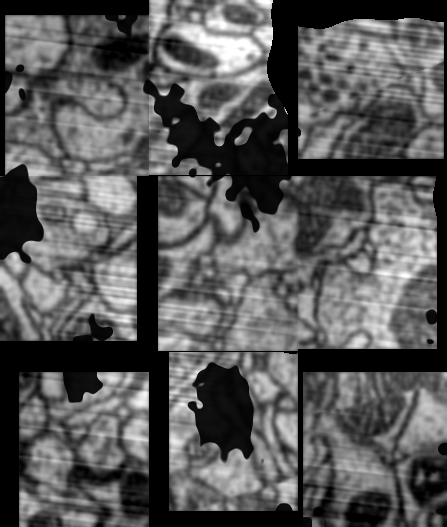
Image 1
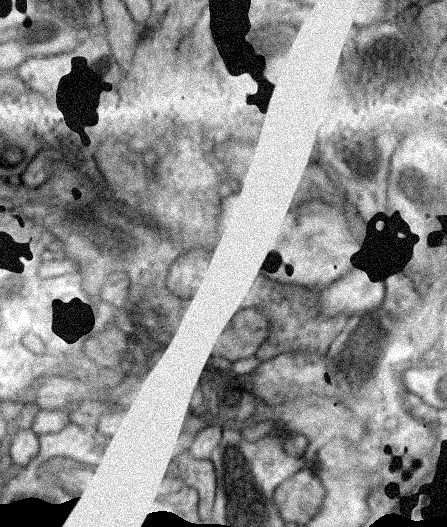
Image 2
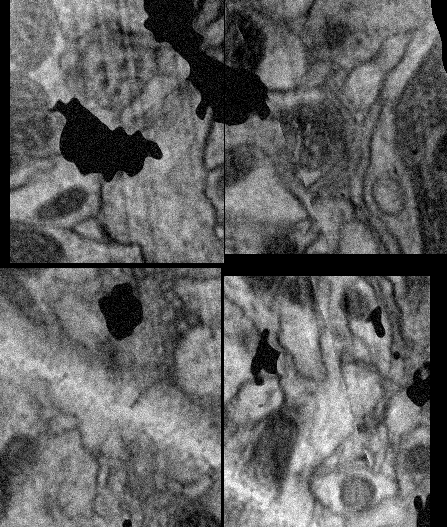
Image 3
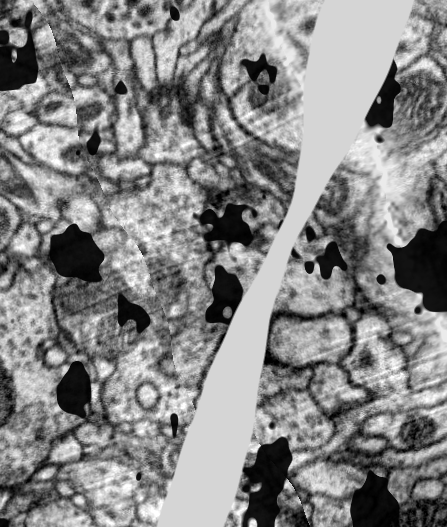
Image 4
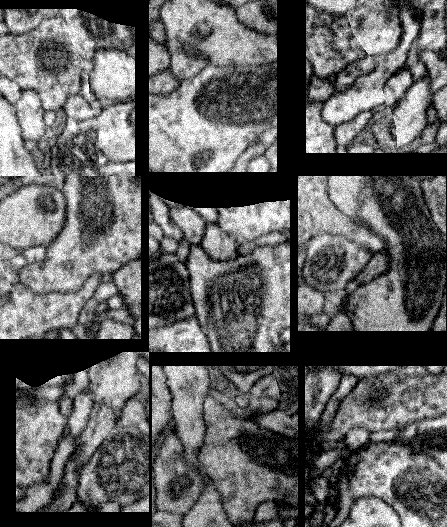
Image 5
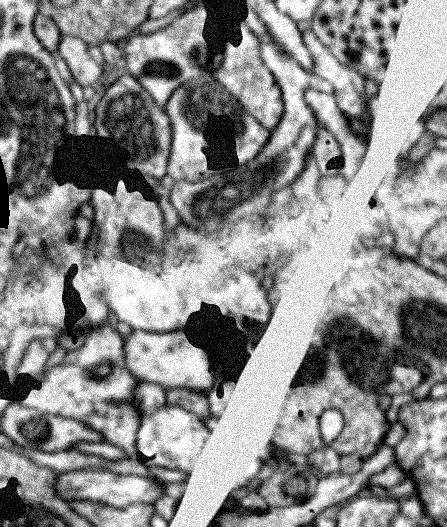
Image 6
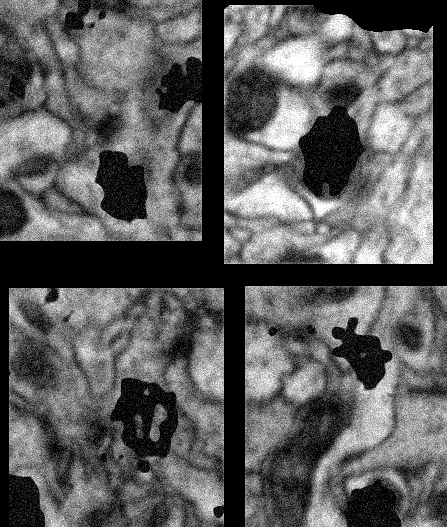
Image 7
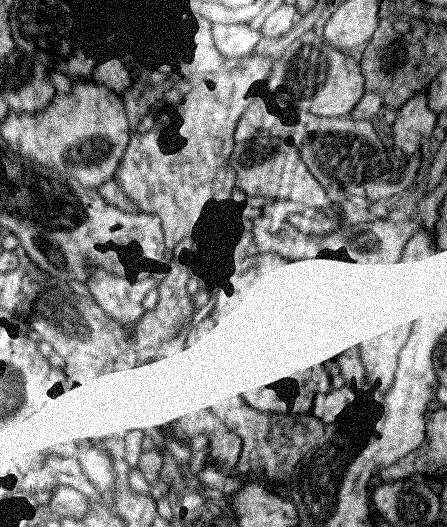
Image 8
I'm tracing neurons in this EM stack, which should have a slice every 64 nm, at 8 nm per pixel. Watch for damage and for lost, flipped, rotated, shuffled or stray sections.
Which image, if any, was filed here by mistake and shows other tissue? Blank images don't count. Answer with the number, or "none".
none

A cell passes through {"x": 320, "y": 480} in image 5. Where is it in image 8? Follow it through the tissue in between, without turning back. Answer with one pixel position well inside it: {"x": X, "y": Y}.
{"x": 150, "y": 463}

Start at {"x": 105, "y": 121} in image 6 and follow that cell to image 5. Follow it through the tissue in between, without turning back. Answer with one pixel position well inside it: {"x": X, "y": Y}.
{"x": 90, "y": 157}

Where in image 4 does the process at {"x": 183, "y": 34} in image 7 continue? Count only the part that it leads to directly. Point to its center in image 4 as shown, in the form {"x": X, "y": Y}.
{"x": 185, "y": 26}

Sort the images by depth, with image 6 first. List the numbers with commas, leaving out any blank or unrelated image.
6, 4, 1, 2, 3, 8, 7, 5

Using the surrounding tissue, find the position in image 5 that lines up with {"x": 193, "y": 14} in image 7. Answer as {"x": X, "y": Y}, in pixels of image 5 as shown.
{"x": 214, "y": 234}

